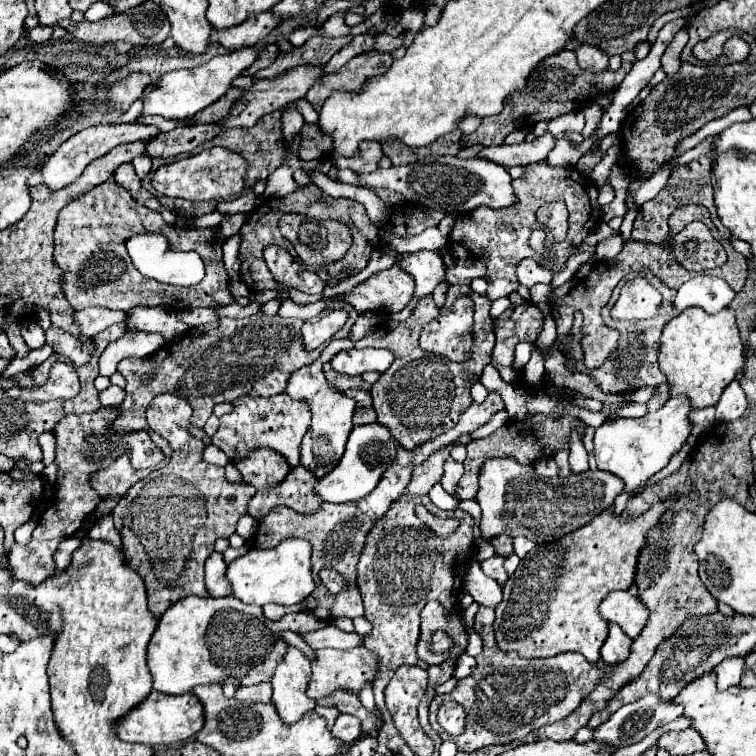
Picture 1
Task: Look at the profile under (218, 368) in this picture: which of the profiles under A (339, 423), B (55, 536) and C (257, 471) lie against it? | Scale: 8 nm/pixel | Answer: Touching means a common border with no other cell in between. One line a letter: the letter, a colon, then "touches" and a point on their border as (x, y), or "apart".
A: touches (305, 365)
B: touches (127, 433)
C: apart

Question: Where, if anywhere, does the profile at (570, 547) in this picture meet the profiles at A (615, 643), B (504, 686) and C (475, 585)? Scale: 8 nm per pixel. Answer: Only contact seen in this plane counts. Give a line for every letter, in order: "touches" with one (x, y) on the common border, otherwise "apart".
A: touches (604, 641)
B: touches (534, 657)
C: touches (501, 597)

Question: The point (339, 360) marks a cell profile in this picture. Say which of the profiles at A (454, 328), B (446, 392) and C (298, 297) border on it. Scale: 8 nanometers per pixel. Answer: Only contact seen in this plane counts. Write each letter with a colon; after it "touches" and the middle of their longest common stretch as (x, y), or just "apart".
A: apart
B: touches (379, 348)
C: apart

